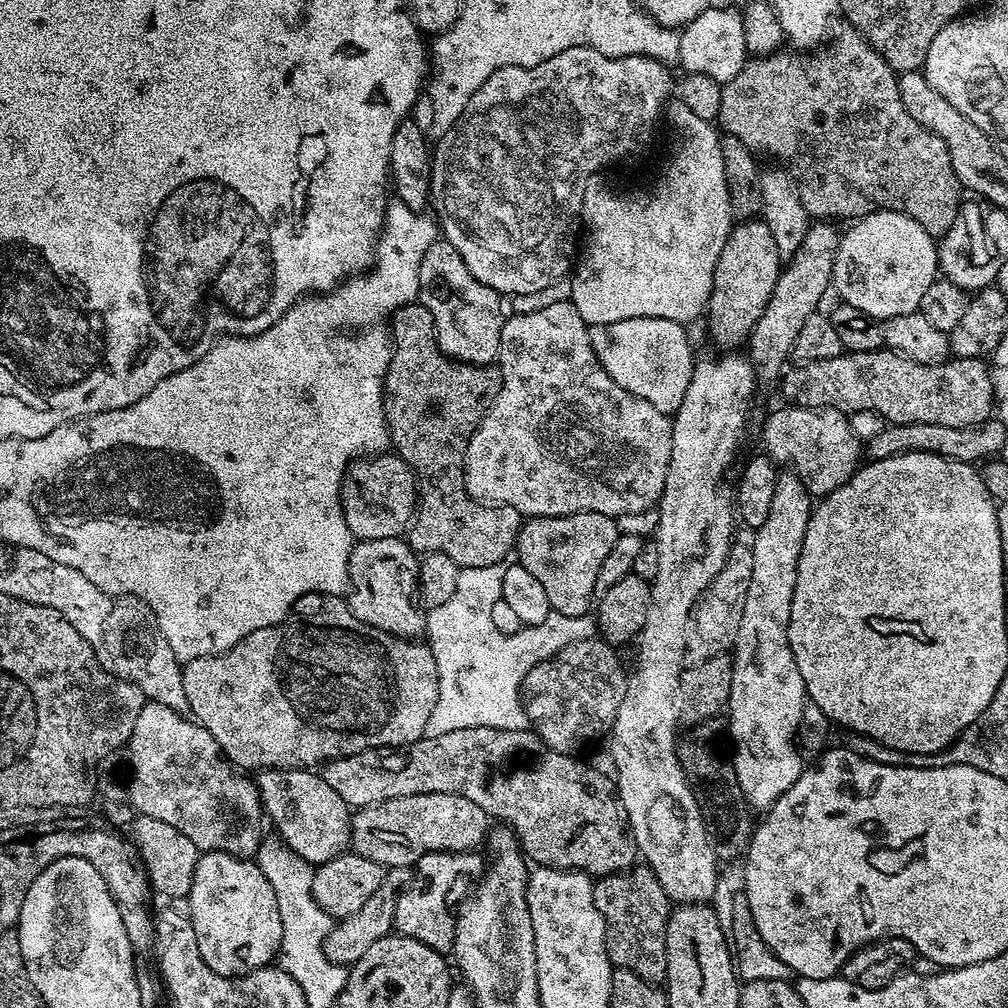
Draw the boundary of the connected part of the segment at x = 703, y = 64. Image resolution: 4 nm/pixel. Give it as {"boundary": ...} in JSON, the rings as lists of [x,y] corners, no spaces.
{"boundary":[[[735,7],[711,8],[698,18],[694,18],[689,24],[684,25],[680,32],[680,58],[679,67],[684,67],[685,73],[706,74],[706,78],[714,78],[721,86],[728,84],[732,79],[744,69],[744,61],[749,59],[746,50],[746,34],[744,33],[744,17]]]}

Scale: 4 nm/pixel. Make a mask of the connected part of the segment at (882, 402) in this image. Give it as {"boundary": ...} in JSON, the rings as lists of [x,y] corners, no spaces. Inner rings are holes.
{"boundary":[[[844,352],[838,358],[797,363],[783,373],[784,396],[789,405],[798,408],[833,408],[845,414],[874,411],[889,424],[934,422],[938,426],[974,426],[993,415],[992,403],[998,400],[992,385],[992,369],[983,359],[949,359],[943,364],[919,364],[897,352]]]}

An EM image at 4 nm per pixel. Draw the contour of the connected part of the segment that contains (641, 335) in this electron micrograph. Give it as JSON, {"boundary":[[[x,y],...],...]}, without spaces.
{"boundary":[[[630,318],[608,324],[595,324],[589,327],[591,346],[600,364],[615,382],[628,393],[650,402],[660,413],[673,415],[685,398],[696,356],[686,334],[687,329],[673,320],[662,318]]]}

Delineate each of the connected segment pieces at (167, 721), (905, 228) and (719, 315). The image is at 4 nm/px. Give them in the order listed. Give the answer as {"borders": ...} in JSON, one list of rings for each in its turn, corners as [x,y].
{"borders":[[[[145,702],[142,714],[138,714],[138,722],[134,722],[134,730],[126,745],[128,760],[132,763],[130,779],[126,784],[126,796],[137,809],[139,815],[159,818],[174,826],[174,830],[182,830],[190,842],[200,852],[225,852],[245,858],[255,857],[262,843],[260,836],[260,819],[266,813],[260,803],[260,792],[251,779],[247,780],[243,771],[237,770],[222,755],[218,742],[195,719],[175,712],[170,706],[162,706],[155,702]]],[[[871,212],[869,216],[861,216],[845,228],[848,229],[843,229],[838,242],[832,271],[832,285],[838,288],[843,303],[858,306],[858,310],[881,322],[898,314],[917,311],[922,294],[926,294],[930,282],[938,279],[938,244],[934,237],[926,234],[926,230],[922,230],[914,218],[901,212]]],[[[753,218],[737,223],[733,227],[732,232],[726,238],[726,247],[722,250],[722,254],[718,254],[718,266],[714,266],[714,282],[712,283],[712,293],[708,299],[708,307],[706,309],[706,317],[708,316],[708,332],[712,335],[712,340],[716,344],[721,344],[721,349],[724,350],[736,350],[739,346],[747,345],[749,336],[752,335],[754,326],[758,322],[758,318],[762,318],[762,310],[766,310],[766,302],[770,302],[770,294],[774,294],[774,286],[778,282],[780,273],[782,271],[782,257],[778,246],[774,243],[774,234],[770,234],[770,226],[764,224],[763,219]]]]}

